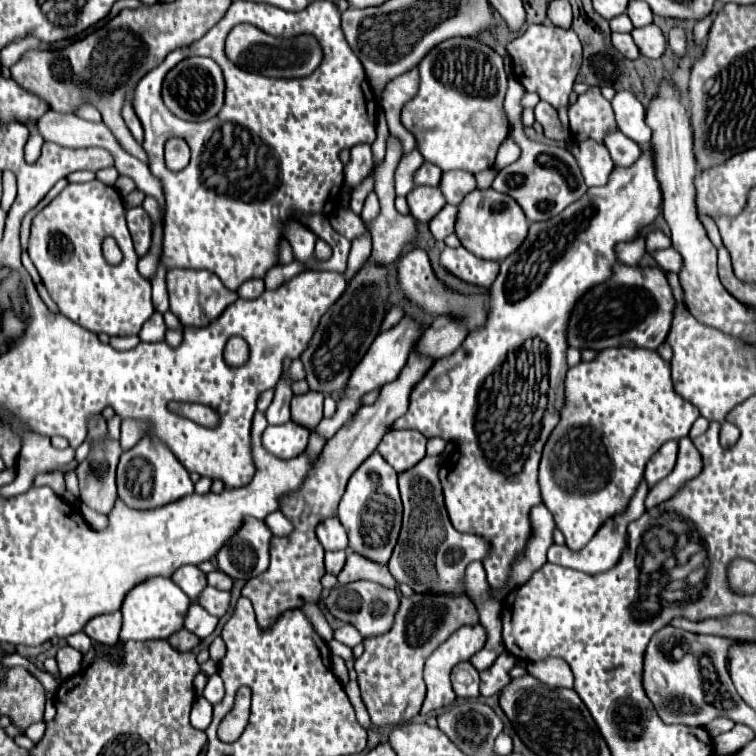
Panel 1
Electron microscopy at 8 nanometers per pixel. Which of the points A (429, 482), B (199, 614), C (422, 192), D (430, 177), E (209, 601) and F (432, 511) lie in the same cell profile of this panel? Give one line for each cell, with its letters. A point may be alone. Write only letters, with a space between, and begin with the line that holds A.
A F
B
C
D
E

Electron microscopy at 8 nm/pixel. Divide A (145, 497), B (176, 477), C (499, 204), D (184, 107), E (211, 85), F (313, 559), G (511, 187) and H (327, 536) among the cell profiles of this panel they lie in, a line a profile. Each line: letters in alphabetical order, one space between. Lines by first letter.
A B
C
D E
F
G
H

